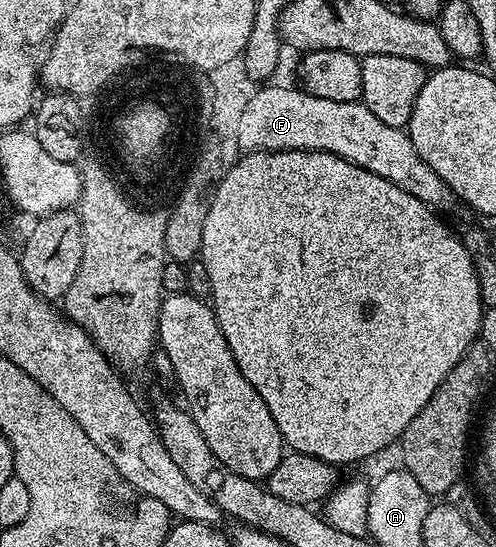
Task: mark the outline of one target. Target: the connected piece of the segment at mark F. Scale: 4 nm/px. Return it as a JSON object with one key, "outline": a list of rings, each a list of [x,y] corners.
{"outline":[[[274,84],[263,85],[266,86],[263,90],[262,87],[255,89],[254,95],[244,108],[244,114],[240,119],[239,151],[319,150],[328,152],[364,168],[368,172],[376,172],[376,176],[384,176],[384,180],[404,188],[404,192],[416,196],[416,200],[420,200],[435,212],[450,210],[453,206],[459,205],[459,200],[452,192],[452,188],[448,188],[448,184],[444,184],[444,180],[440,180],[440,176],[436,176],[436,172],[432,172],[432,168],[428,168],[428,164],[424,164],[420,152],[416,152],[409,133],[403,127],[384,124],[384,120],[372,116],[372,112],[361,101],[320,100],[293,85],[291,85],[292,87],[270,85]]]}

